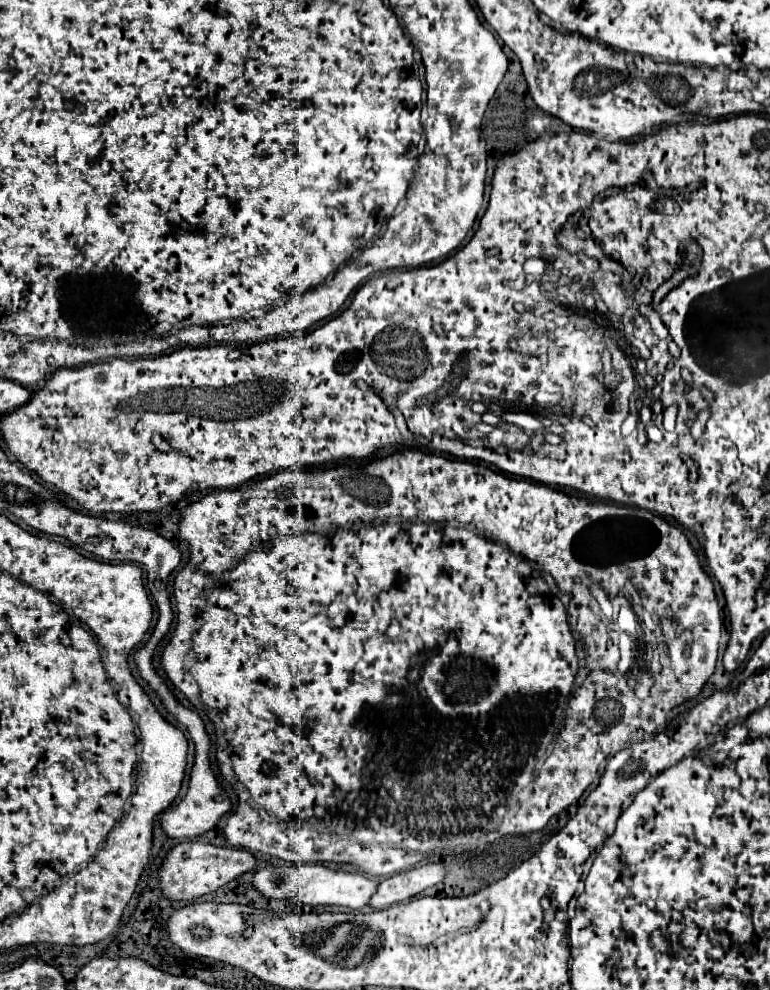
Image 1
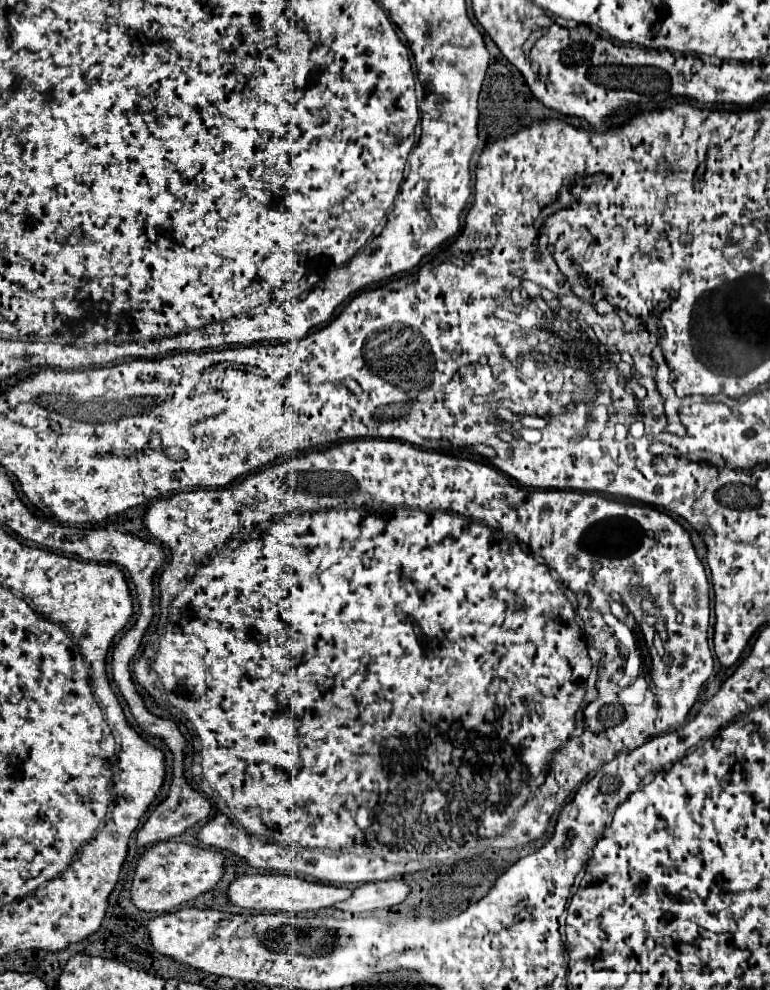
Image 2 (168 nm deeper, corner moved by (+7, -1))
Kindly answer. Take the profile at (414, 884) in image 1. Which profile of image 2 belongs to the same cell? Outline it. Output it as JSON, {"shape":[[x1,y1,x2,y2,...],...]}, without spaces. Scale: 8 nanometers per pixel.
{"shape":[[400,879,392,881,378,881,378,883,364,883,354,889,352,897,334,905,334,909,348,911,348,913,366,913,376,909,390,909,400,905,408,895,408,885]]}

